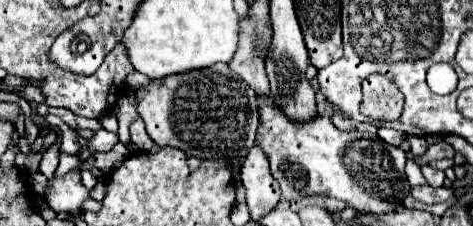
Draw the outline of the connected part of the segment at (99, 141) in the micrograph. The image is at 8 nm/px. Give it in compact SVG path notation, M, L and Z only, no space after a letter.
M99 129L95 133L95 137L89 141L89 151L91 153L97 153L97 151L109 151L113 149L113 145L119 141L119 135L117 133L109 133L105 129Z

